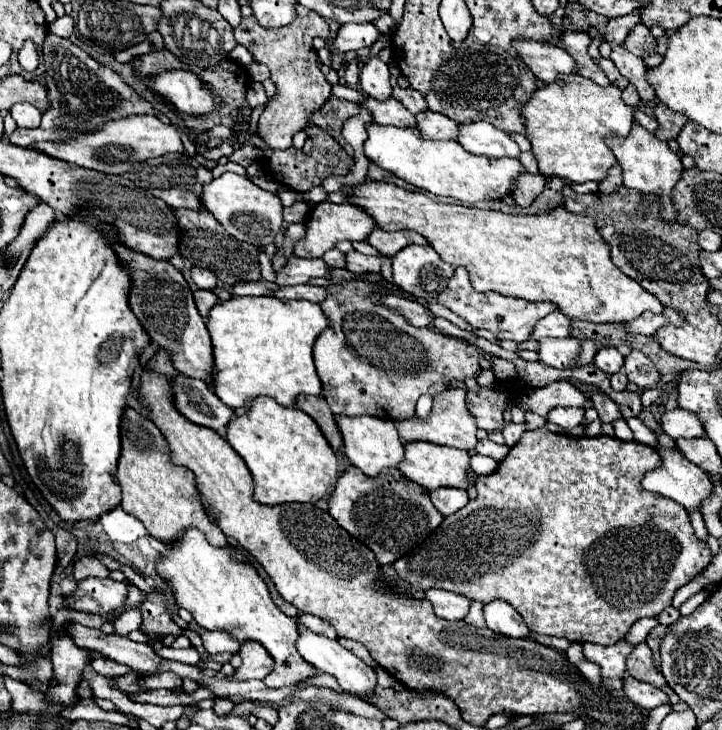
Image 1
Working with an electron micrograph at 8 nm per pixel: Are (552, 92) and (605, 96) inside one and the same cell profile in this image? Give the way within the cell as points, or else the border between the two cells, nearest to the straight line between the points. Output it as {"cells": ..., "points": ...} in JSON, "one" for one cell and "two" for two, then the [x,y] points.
{"cells":"one","points":[[561,101]]}

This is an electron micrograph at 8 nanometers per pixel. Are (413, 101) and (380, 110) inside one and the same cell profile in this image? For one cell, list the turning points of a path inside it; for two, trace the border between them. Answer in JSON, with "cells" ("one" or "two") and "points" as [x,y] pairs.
{"cells":"two","points":[[392,96],[395,99],[397,99],[397,101],[400,101],[401,105],[405,106],[405,109],[408,109],[411,113],[415,114]]}

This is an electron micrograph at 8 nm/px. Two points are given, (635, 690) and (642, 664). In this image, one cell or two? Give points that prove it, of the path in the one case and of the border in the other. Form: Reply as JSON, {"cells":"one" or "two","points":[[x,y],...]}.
{"cells":"two","points":[[626,672],[639,681],[650,683],[662,689],[669,696],[670,703]]}

